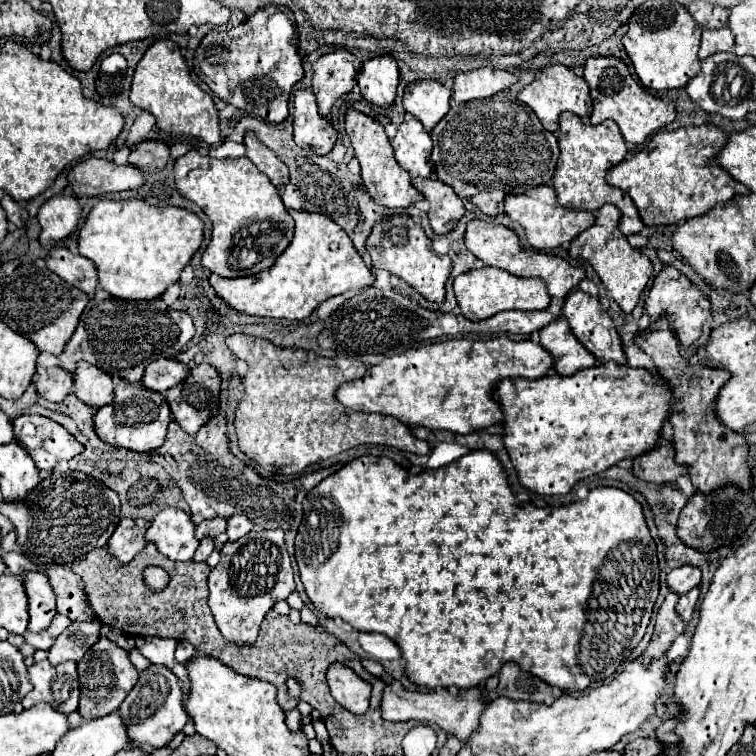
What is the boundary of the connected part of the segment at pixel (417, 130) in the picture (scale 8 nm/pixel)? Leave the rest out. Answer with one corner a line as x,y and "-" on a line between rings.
410,118
398,126
392,146
398,164
412,176
428,178
432,174
432,162
430,162
432,140
416,118

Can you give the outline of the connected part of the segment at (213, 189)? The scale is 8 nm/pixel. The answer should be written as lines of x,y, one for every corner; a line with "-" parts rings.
196,150
174,162
178,192
192,200
212,222
212,238
202,254
202,266
222,278
252,276
270,268
292,242
294,220
286,212
276,186
258,172
250,158
216,160

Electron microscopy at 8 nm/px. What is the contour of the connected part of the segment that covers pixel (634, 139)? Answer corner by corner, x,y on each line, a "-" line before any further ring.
604,56
604,58
586,60
584,78
590,86
590,98
594,106
590,122
600,124
608,118
614,120
620,126
624,140
630,144
642,144
648,138
648,134
664,128
676,118
676,106
662,102
660,98
652,96
646,88
642,88
630,74
628,66
618,58

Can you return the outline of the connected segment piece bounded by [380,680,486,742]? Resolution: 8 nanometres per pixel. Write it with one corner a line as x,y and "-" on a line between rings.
396,680
386,684
384,694
382,694
382,704
380,704
380,712
382,712
384,720
390,720
390,722
406,722
406,720
434,722
448,734
454,734
460,742
468,740
470,734
474,732
474,728
478,728
480,714
484,712
484,708
486,708
486,702
482,702
478,688
470,688
468,692
464,692
464,696
462,694
450,696
450,692
446,688
440,688
436,692
410,692
410,690
404,690
404,686

